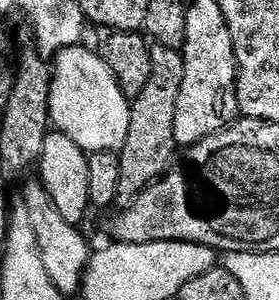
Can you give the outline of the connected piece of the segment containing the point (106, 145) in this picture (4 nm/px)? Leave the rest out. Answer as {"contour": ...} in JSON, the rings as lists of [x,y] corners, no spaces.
{"contour":[[[79,43],[62,50],[52,61],[50,75],[50,123],[57,132],[68,135],[76,147],[83,149],[87,155],[108,151],[121,151],[128,139],[128,123],[130,122],[131,98],[126,97],[120,83],[106,65],[104,59],[93,48],[85,49]]]}

